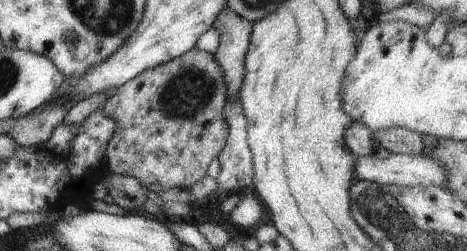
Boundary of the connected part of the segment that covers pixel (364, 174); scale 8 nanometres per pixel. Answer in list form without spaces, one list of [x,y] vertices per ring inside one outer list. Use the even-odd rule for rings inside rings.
[[[372,154],[356,157],[353,173],[355,180],[397,187],[435,185],[445,188],[445,181],[449,181],[441,161],[435,161],[431,156],[391,154],[383,159]]]

